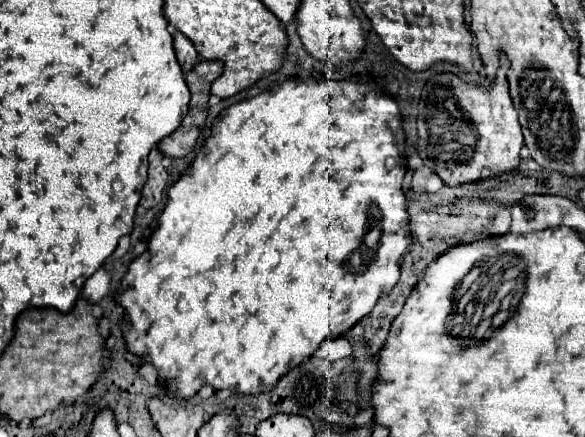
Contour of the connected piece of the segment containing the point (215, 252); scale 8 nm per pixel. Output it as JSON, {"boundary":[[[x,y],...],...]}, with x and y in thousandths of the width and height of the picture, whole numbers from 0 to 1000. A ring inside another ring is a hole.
{"boundary":[[[494,178],[487,183],[484,192],[470,197],[470,211],[467,201],[432,220],[429,229],[412,229],[412,233],[402,233],[395,238],[388,252],[381,252],[381,261],[374,261],[364,279],[364,307],[352,318],[350,334],[333,357],[330,375],[309,398],[309,407],[289,430],[289,458],[285,458],[285,471],[279,481],[279,490],[272,494],[272,517],[262,526],[258,535],[258,549],[248,568],[248,577],[241,586],[234,586],[224,604],[221,604],[221,618],[217,627],[207,636],[207,673],[197,677],[197,691],[203,691],[203,677],[207,677],[207,700],[214,705],[217,714],[217,728],[224,737],[221,755],[214,755],[214,787],[217,787],[217,801],[244,824],[255,824],[265,842],[268,842],[268,856],[275,870],[282,870],[282,883],[285,883],[285,897],[296,902],[299,911],[330,911],[340,888],[347,879],[357,879],[364,892],[398,892],[402,902],[446,902],[446,897],[460,897],[467,892],[467,879],[477,874],[480,860],[487,860],[494,847],[501,847],[508,833],[515,833],[521,819],[528,819],[545,792],[552,792],[559,778],[569,778],[569,773],[579,773],[586,769],[597,751],[603,751],[621,723],[627,723],[634,714],[634,705],[641,700],[641,691],[672,664],[672,654],[679,650],[682,641],[682,600],[685,590],[699,577],[699,563],[703,563],[703,535],[699,535],[699,490],[696,490],[696,453],[692,453],[692,439],[685,435],[685,421],[689,421],[689,407],[692,407],[692,357],[689,357],[689,339],[692,339],[692,320],[689,320],[689,297],[685,297],[685,261],[682,261],[682,247],[679,238],[672,233],[672,224],[644,211],[644,206],[634,206],[631,211],[631,192],[624,188],[610,188],[610,183],[508,183],[508,178]],[[644,522],[651,531],[648,549],[644,549],[644,563],[638,572],[621,572],[624,568],[624,540],[631,526]]]}

